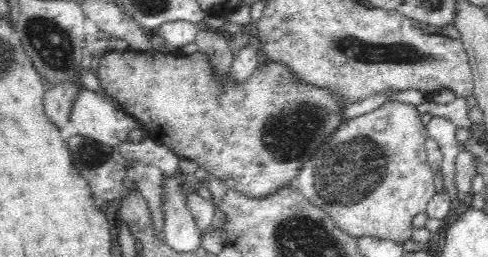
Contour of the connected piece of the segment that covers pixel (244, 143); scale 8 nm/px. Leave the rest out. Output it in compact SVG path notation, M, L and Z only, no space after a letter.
M128 49L122 52L113 50L101 56L96 73L97 79L99 79L99 83L101 83L101 87L103 87L107 96L115 100L120 110L139 121L139 125L145 130L147 136L171 148L179 155L179 158L189 159L189 161L197 163L199 167L207 171L208 175L212 174L213 177L216 177L218 182L224 185L228 191L245 195L248 198L270 197L277 190L282 189L283 186L294 184L303 165L310 161L313 154L325 144L326 140L329 140L337 132L337 128L345 121L341 119L341 113L349 104L349 101L345 101L343 95L335 93L331 87L311 86L310 83L301 82L290 71L290 67L286 66L285 62L279 62L278 59L269 59L268 61L263 59L247 79L239 81L239 79L233 77L231 71L224 77L221 77L217 73L215 65L213 65L211 55L205 53L205 51L197 51L192 55L185 55L180 52L161 53L161 51L154 49L147 51L131 51Z

